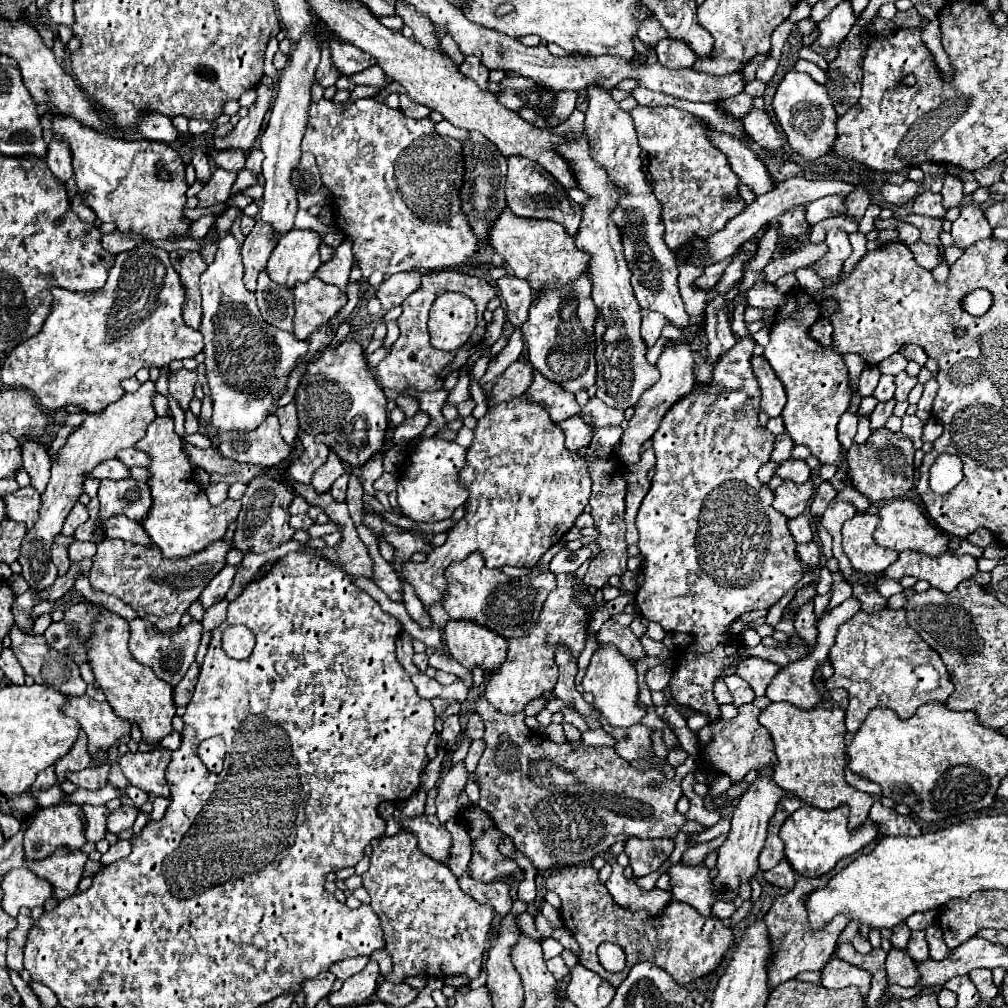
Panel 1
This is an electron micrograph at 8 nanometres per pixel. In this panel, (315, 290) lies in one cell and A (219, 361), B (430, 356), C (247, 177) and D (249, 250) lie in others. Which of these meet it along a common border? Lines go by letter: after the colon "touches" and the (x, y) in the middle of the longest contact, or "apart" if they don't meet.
A: touches (297, 338)
B: apart
C: apart
D: apart

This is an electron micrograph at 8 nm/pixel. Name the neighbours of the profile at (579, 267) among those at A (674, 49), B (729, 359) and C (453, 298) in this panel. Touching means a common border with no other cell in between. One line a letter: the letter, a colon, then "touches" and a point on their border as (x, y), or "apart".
A: apart
B: apart
C: apart

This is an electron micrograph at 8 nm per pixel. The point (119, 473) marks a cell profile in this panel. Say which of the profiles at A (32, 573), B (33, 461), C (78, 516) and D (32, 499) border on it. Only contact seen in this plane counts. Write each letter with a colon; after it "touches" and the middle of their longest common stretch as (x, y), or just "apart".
A: touches (99, 463)
B: apart
C: apart
D: apart

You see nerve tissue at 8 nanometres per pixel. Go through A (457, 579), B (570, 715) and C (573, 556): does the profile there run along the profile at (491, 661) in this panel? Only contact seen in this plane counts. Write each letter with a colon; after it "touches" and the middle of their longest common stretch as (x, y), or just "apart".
A: touches (481, 626)
B: apart
C: apart

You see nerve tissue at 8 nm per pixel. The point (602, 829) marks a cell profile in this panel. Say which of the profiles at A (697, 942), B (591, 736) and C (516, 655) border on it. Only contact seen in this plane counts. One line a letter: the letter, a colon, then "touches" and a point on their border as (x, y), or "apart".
A: touches (567, 868)
B: touches (595, 745)
C: touches (499, 710)

